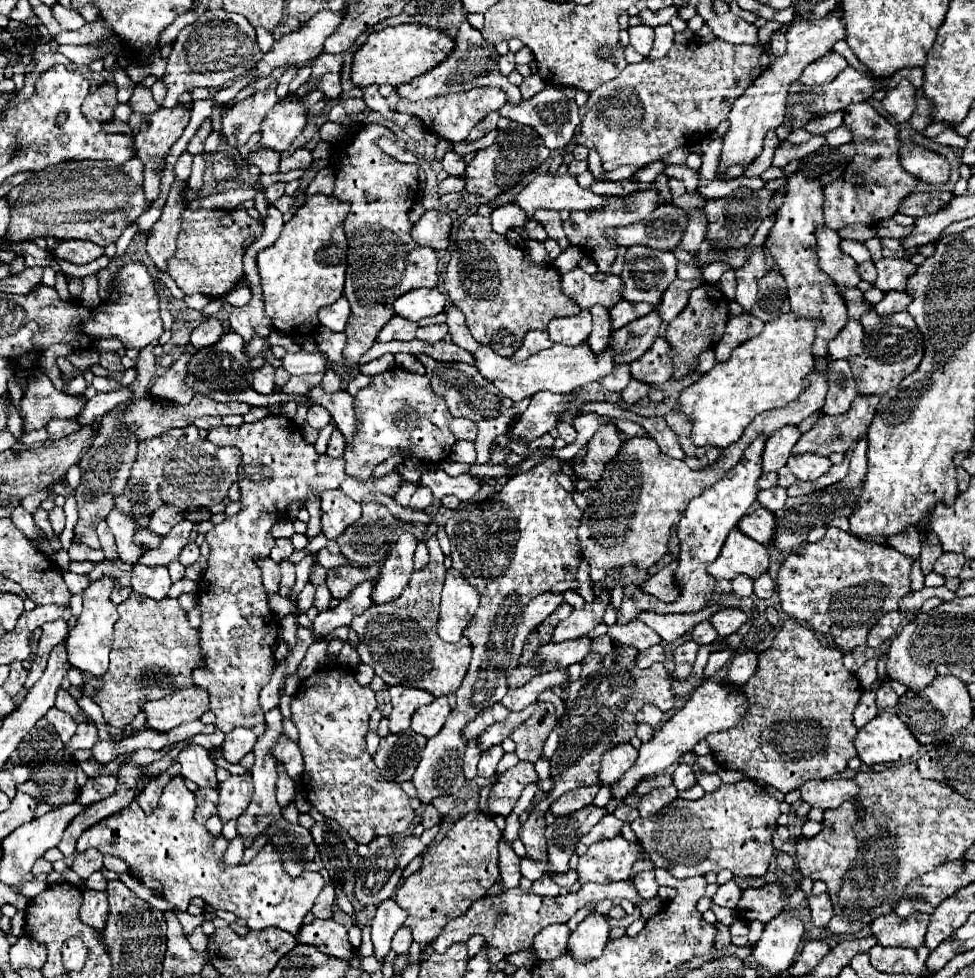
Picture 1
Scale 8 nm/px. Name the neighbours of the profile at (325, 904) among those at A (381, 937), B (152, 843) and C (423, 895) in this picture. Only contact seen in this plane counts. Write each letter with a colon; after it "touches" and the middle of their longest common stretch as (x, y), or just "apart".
A: apart
B: touches (321, 889)
C: apart

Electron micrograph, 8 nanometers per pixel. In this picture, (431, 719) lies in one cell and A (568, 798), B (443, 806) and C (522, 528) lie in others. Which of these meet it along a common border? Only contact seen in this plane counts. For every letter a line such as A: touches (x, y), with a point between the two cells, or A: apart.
A: apart
B: apart
C: touches (442, 726)

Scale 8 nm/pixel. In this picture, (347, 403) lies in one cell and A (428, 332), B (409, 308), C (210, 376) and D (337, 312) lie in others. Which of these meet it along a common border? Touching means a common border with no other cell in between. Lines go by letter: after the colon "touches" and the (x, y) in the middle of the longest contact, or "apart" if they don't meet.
A: apart
B: apart
C: touches (311, 398)
D: apart

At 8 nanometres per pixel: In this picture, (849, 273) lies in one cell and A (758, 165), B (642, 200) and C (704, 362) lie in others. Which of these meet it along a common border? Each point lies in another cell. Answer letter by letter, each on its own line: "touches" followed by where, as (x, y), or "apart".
A: apart
B: apart
C: apart

